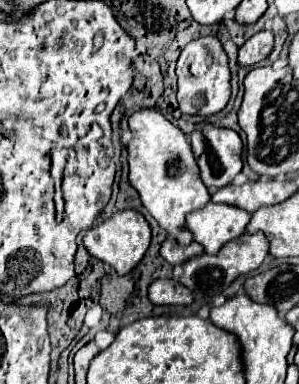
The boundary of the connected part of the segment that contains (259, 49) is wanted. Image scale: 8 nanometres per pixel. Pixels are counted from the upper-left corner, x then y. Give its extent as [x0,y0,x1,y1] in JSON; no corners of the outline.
[237,29,273,67]

